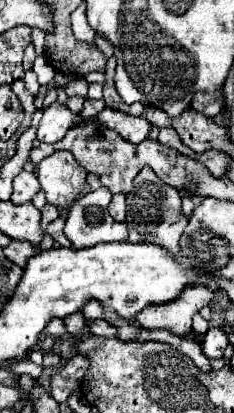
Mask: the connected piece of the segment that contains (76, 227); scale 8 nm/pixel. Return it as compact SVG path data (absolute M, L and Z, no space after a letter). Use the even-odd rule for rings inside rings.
M106 188L84 194L70 208L64 234L70 238L74 248L92 248L98 242L126 242L128 226L116 222L108 214L112 194Z

